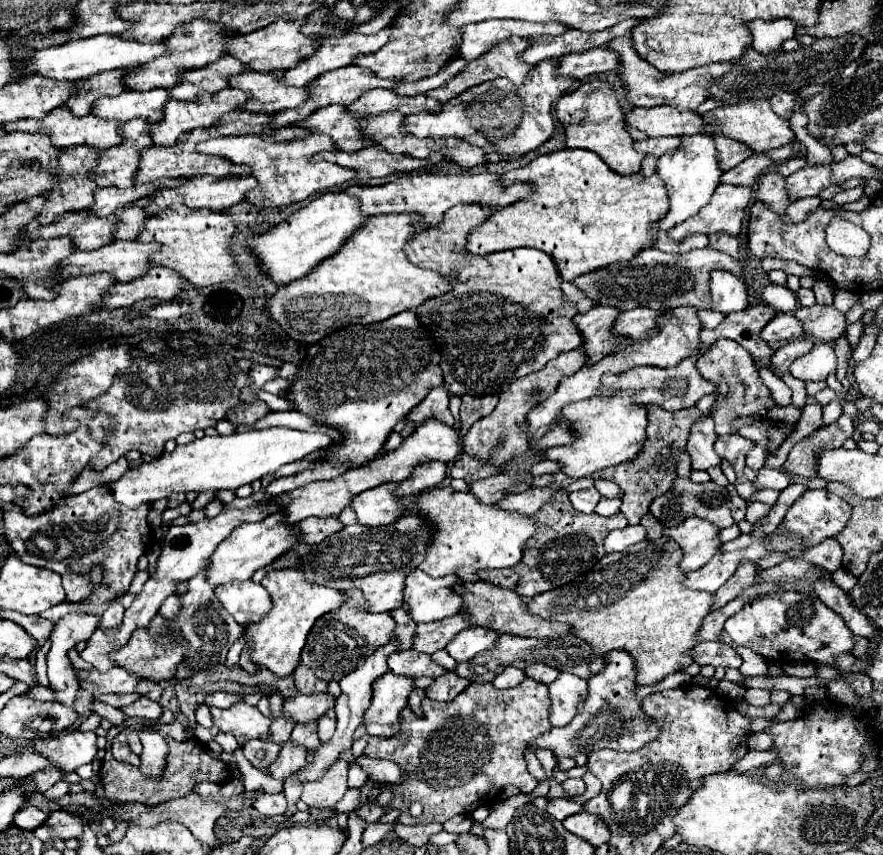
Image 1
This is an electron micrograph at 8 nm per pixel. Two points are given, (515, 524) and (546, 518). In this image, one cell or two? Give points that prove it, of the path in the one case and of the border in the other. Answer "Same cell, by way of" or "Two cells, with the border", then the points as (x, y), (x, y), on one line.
Two cells, with the border (479, 581), (477, 574), (481, 570), (513, 567), (521, 560), (525, 542), (537, 531), (537, 523), (532, 516)

